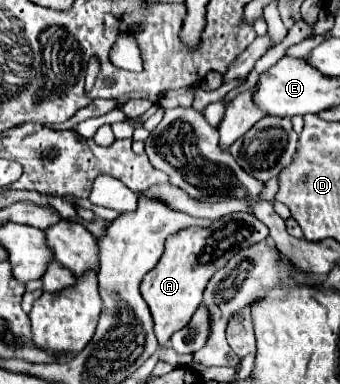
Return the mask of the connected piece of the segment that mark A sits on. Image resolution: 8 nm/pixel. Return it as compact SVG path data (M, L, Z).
M233 213L213 221L213 225L209 227L185 227L175 235L167 237L163 257L141 281L141 295L151 309L155 321L155 335L161 347L167 345L169 337L175 331L189 323L191 315L201 305L207 279L211 279L211 275L219 271L219 267L225 267L227 259L231 259L231 255L235 255L239 247L247 247L247 235L265 229L265 225L261 223L257 229L255 221L259 219L251 213Z

